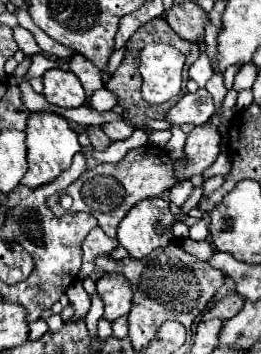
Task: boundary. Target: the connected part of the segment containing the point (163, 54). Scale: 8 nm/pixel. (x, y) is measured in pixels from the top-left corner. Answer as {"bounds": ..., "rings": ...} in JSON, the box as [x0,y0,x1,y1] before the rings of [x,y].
{"bounds":[141,45,185,105],"rings":[[[147,45],[141,51],[143,99],[161,105],[181,91],[181,71],[185,55],[171,45]]]}

